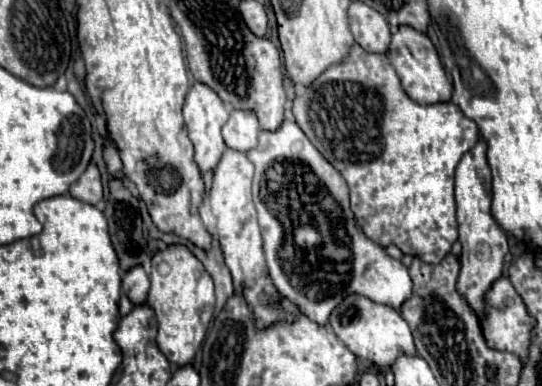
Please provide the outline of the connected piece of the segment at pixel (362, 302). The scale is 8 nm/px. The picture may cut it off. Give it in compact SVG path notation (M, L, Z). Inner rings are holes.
M363 295L345 297L331 315L331 327L353 355L357 355L359 359L367 359L379 367L391 367L399 355L417 355L411 329L401 313L389 305L373 303Z

